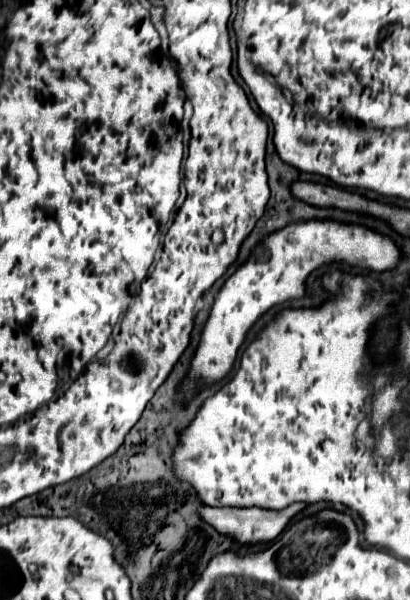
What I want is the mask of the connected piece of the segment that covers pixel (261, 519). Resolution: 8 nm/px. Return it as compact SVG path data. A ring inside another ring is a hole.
M297 502L279 512L259 510L259 508L209 508L209 506L199 508L197 512L199 512L199 518L203 522L207 522L209 526L213 526L219 534L223 534L227 538L235 538L235 542L239 542L241 546L255 546L255 544L273 542L303 508L307 508L307 504Z

